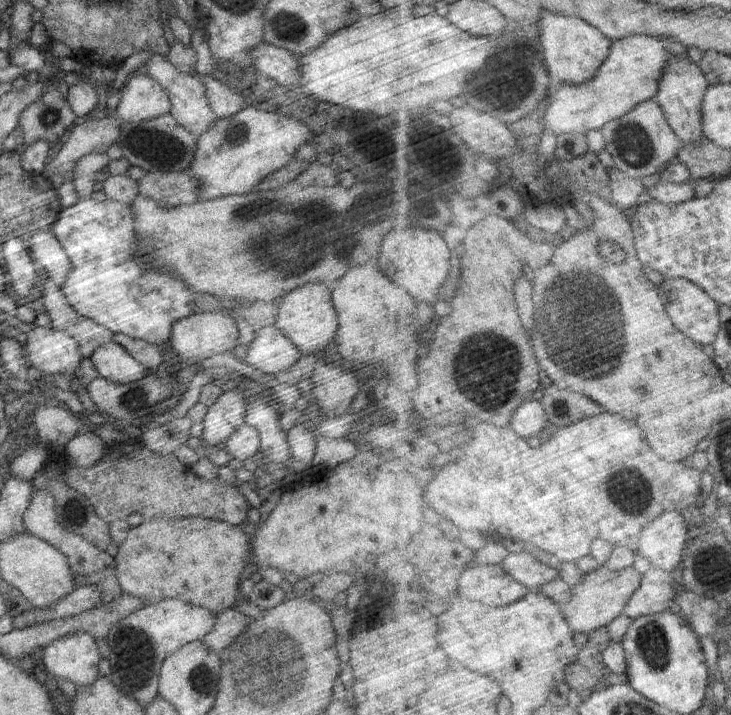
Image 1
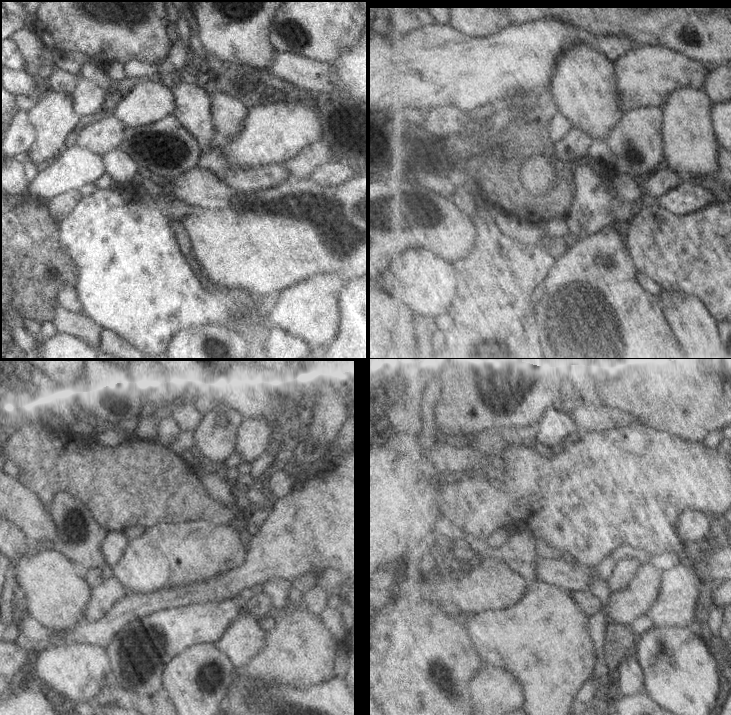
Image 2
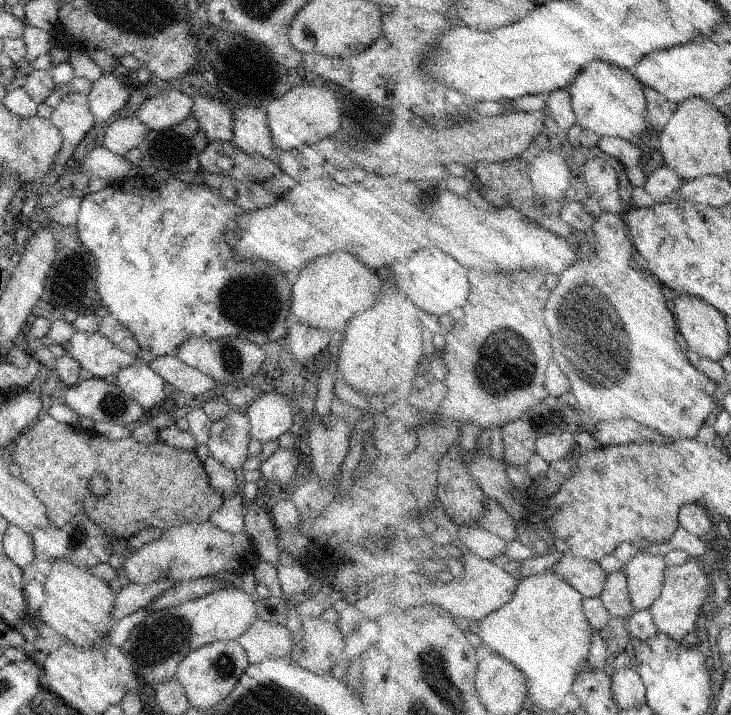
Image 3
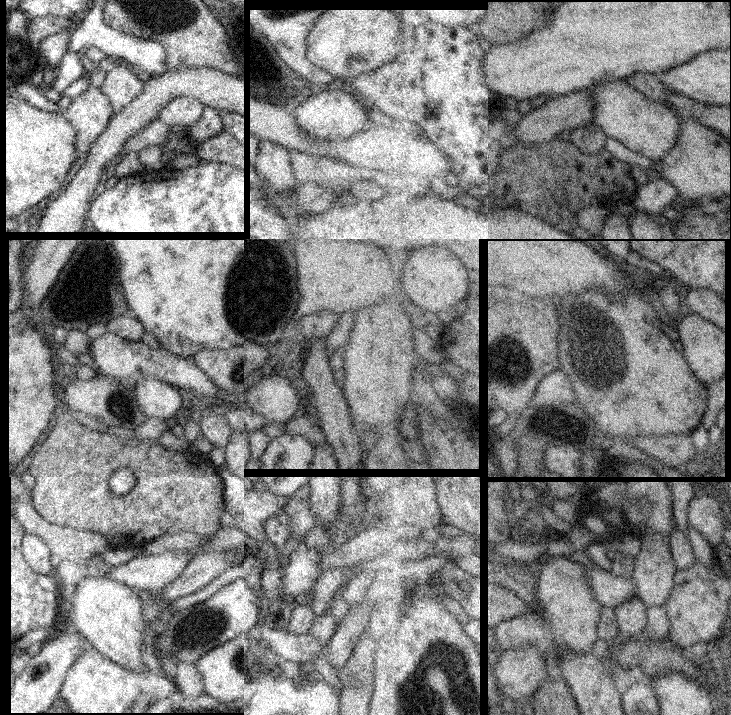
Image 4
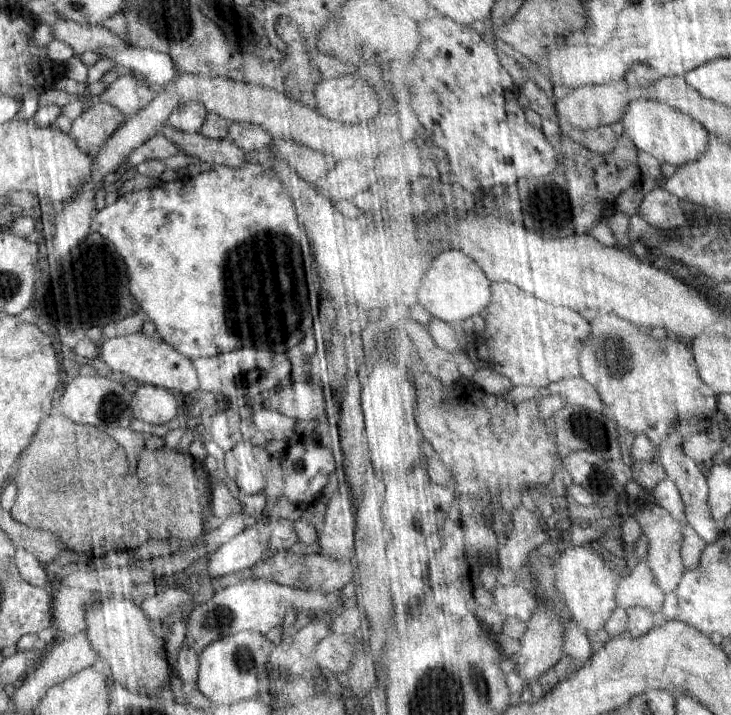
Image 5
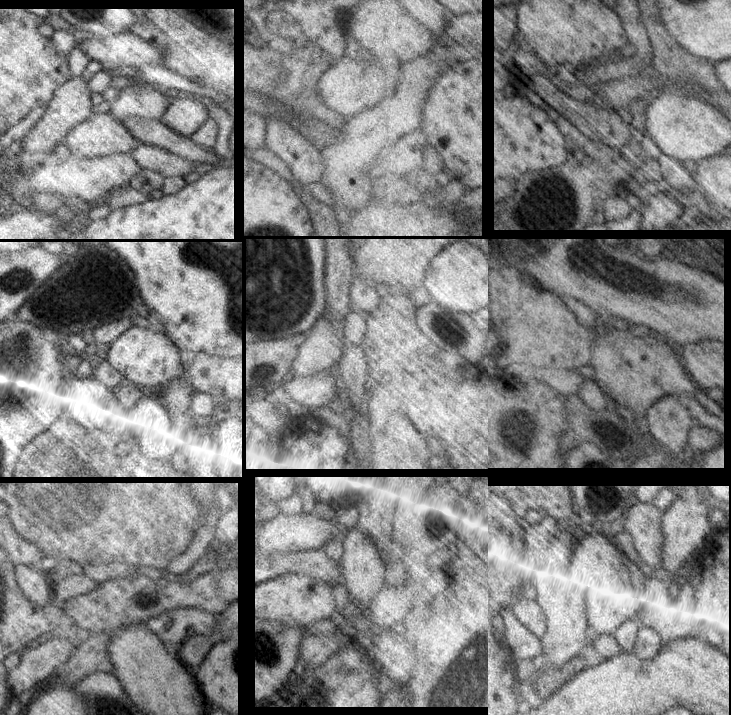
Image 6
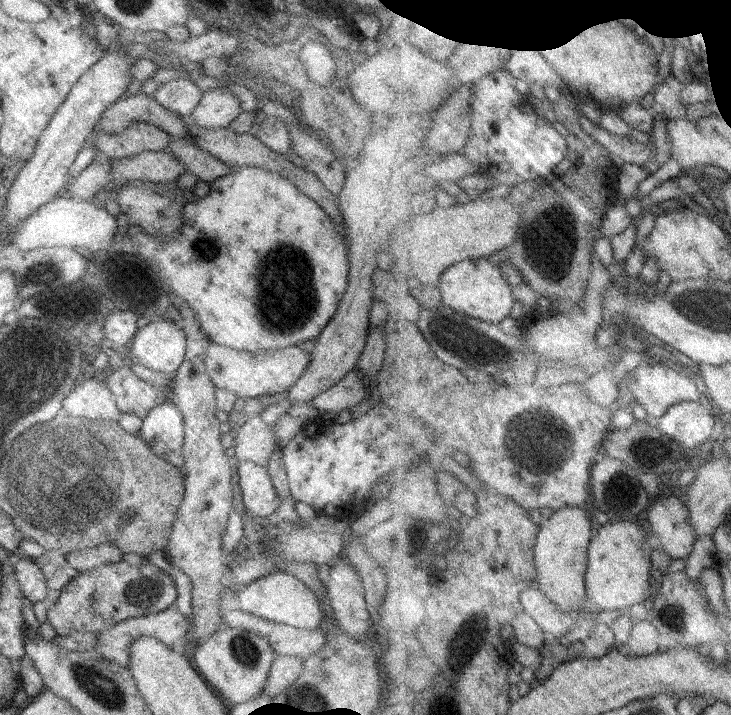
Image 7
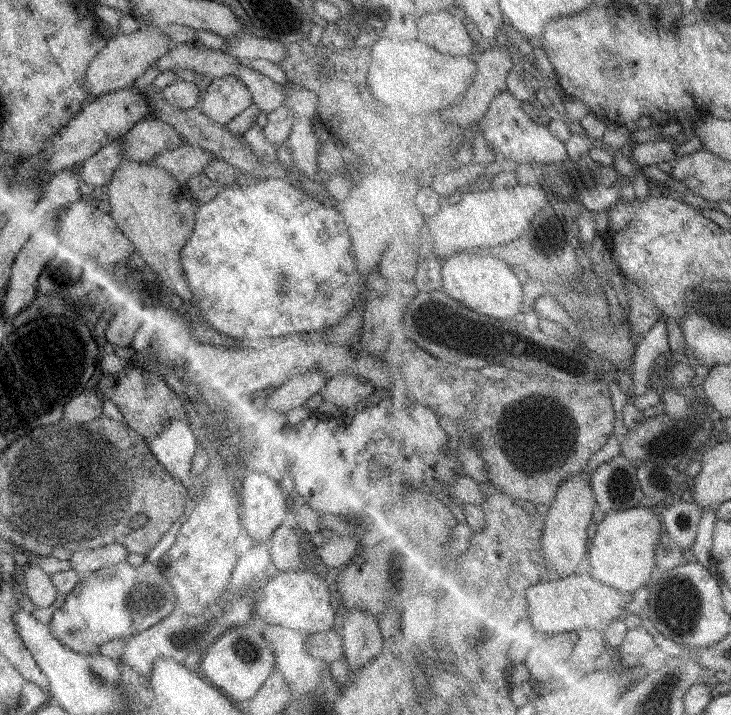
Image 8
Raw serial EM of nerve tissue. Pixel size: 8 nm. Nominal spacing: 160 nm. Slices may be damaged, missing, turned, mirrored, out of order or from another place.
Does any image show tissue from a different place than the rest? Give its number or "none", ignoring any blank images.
none

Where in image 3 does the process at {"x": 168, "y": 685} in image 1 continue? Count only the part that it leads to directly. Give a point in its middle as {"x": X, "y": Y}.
{"x": 209, "y": 674}

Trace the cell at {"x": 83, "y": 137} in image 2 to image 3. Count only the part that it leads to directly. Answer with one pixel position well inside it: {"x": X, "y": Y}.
{"x": 123, "y": 134}

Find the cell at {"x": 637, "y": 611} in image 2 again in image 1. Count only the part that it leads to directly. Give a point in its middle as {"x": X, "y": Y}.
{"x": 601, "y": 597}

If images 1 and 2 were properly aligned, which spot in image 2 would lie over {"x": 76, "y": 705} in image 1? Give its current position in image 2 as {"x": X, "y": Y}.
{"x": 71, "y": 708}

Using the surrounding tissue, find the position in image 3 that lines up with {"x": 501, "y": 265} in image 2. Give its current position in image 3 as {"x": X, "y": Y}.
{"x": 505, "y": 257}

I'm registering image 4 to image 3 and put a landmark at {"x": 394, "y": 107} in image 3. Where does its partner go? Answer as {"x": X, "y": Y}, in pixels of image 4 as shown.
{"x": 399, "y": 116}

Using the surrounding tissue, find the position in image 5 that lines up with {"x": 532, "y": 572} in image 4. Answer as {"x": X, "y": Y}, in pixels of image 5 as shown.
{"x": 533, "y": 567}

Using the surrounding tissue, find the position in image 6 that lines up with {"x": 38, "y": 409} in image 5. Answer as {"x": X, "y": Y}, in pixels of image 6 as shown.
{"x": 43, "y": 414}

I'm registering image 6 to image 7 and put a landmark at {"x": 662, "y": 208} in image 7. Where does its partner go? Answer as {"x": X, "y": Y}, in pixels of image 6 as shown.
{"x": 662, "y": 197}

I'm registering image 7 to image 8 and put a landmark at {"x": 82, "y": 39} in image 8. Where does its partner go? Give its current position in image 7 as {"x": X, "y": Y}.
{"x": 87, "y": 43}

